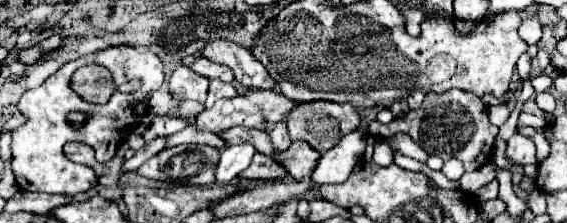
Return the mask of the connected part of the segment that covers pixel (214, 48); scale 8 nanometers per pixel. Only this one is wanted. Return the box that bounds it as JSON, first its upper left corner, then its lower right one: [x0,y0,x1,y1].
[201,41,275,89]

